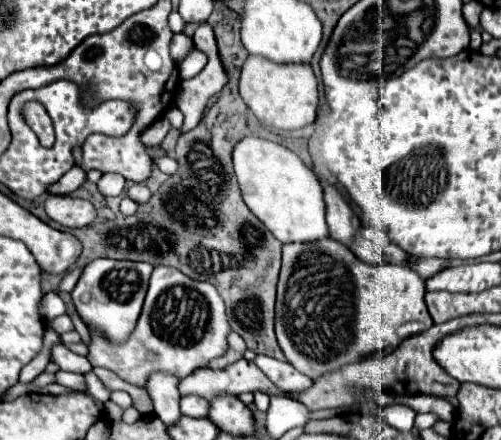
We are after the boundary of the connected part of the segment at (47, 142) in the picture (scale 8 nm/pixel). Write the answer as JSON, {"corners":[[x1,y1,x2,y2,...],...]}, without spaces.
{"corners":[[35,101,28,102,23,108,27,124,33,128,33,132,39,136,43,146,51,146,55,142,52,120,44,106]]}

